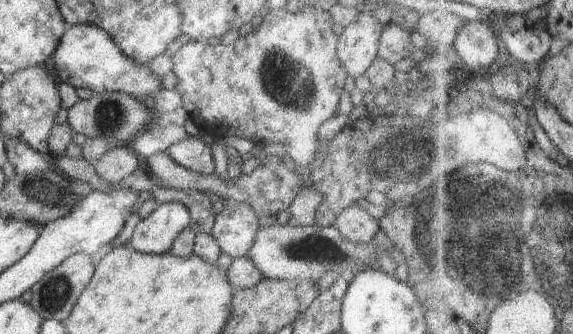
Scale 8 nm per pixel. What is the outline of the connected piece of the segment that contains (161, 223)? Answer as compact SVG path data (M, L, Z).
M161 202L148 217L137 224L130 244L146 254L169 252L174 238L185 227L189 227L190 220L190 214L183 203Z

